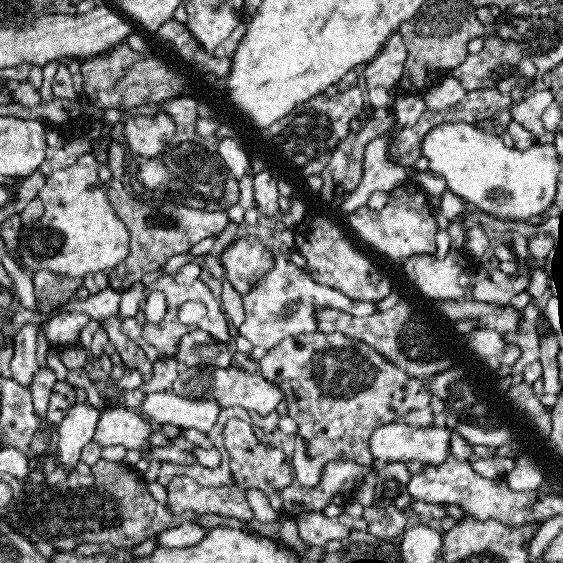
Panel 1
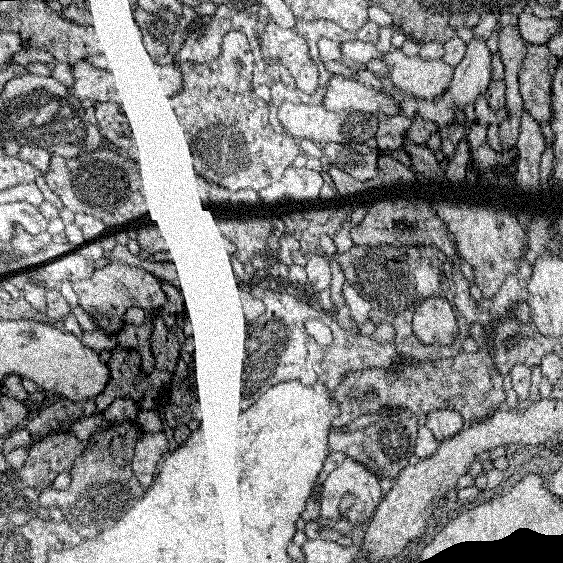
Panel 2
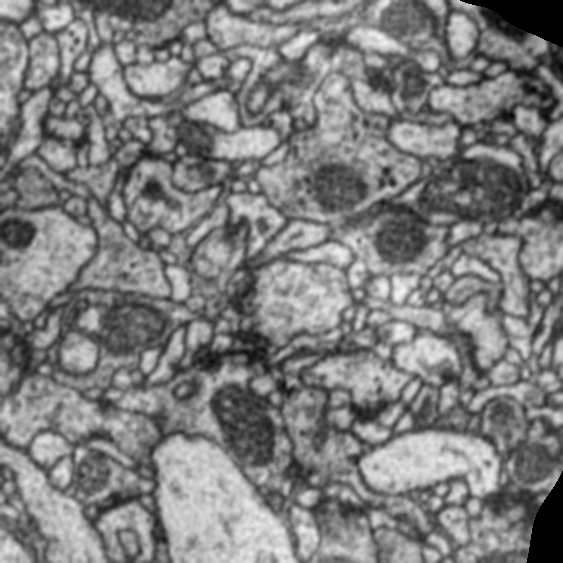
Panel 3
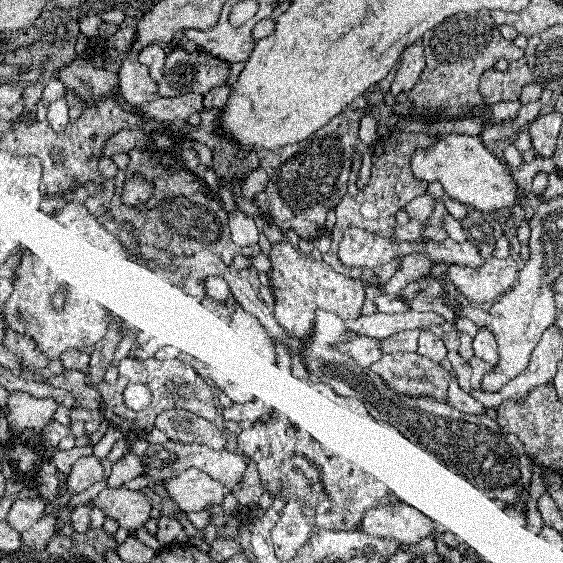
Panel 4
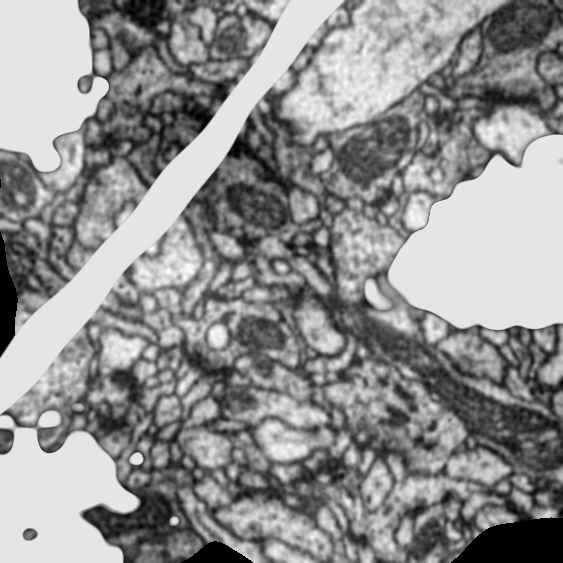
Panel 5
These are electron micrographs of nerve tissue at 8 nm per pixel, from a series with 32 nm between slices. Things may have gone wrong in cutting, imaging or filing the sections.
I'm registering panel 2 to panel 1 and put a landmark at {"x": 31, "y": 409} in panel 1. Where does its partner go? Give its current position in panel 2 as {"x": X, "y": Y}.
{"x": 523, "y": 91}

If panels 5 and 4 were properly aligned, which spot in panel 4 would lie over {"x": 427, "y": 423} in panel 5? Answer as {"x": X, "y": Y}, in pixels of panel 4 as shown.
{"x": 342, "y": 474}

